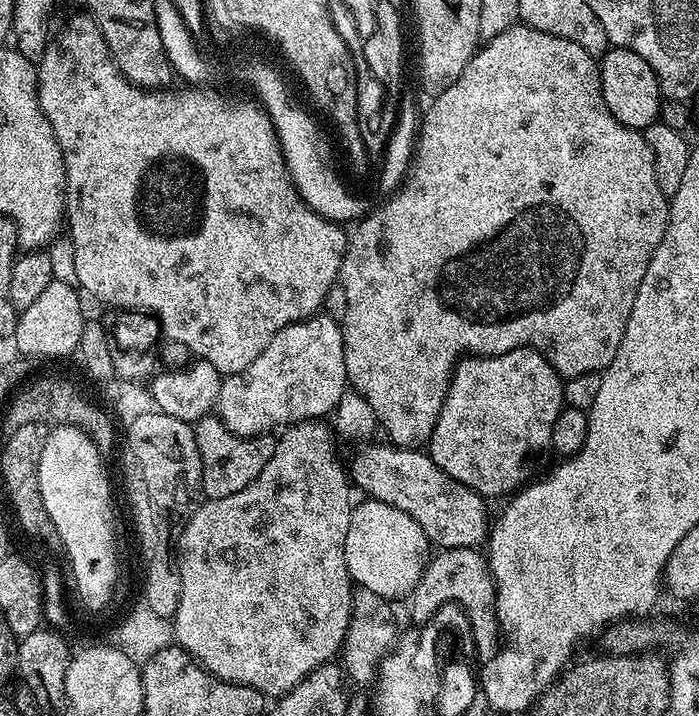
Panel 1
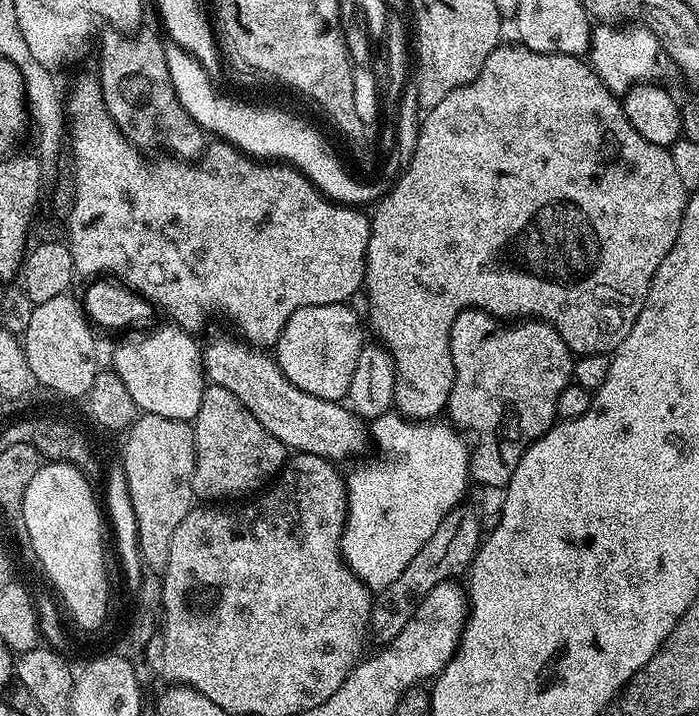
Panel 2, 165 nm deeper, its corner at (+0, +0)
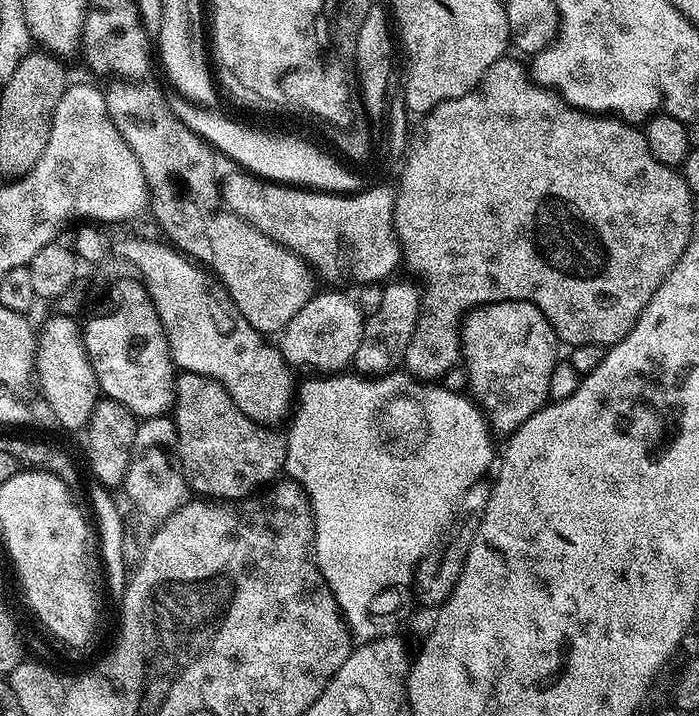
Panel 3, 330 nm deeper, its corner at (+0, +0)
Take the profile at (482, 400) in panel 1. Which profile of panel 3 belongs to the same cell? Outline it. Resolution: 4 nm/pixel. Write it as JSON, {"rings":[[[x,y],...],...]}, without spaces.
{"rings":[[[507,300],[497,304],[484,304],[475,308],[464,318],[460,329],[460,350],[462,353],[462,368],[468,371],[468,384],[471,395],[480,405],[489,425],[497,433],[511,434],[515,432],[526,418],[539,412],[549,403],[550,373],[558,362],[556,356],[556,331],[550,326],[546,314],[538,310],[530,302],[521,300]]]}

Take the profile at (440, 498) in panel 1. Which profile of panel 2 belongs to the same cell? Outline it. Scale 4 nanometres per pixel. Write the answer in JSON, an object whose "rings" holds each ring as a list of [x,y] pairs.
{"rings":[[[235,335],[232,336],[216,336],[208,345],[203,345],[205,377],[211,383],[230,390],[230,394],[234,394],[234,398],[238,398],[238,402],[242,402],[242,406],[246,406],[246,410],[250,410],[250,414],[254,414],[254,418],[258,418],[258,422],[262,422],[262,426],[266,426],[266,430],[270,430],[270,434],[274,434],[274,438],[278,438],[278,442],[282,442],[285,449],[293,453],[305,452],[333,462],[341,462],[340,460],[346,459],[347,456],[354,455],[364,443],[369,443],[370,436],[365,423],[351,408],[341,401],[318,398],[314,394],[306,394],[306,390],[298,390],[298,386],[294,386],[294,382],[290,382],[290,378],[282,374],[282,370],[276,364],[275,355],[268,353],[267,356],[264,353],[267,351]]]}

